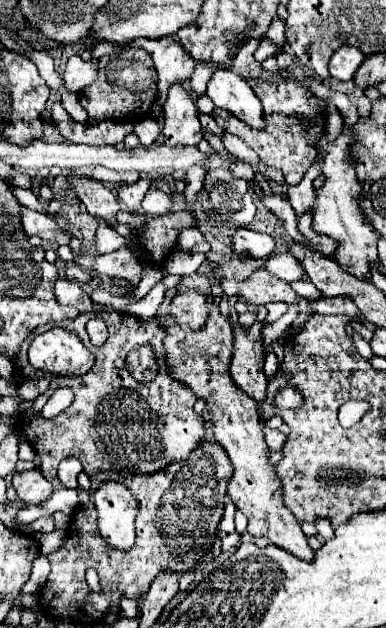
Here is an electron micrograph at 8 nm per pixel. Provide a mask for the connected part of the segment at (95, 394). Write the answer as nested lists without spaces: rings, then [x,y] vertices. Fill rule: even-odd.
[[[91,311],[81,313],[77,319],[63,321],[63,329],[75,331],[81,337],[83,345],[95,355],[95,363],[85,375],[79,375],[75,379],[59,375],[59,387],[69,387],[75,393],[73,405],[55,419],[43,421],[39,415],[31,423],[19,421],[17,425],[17,429],[27,435],[27,441],[43,459],[43,467],[39,469],[49,481],[57,477],[57,465],[61,463],[61,459],[71,455],[75,455],[83,463],[83,469],[89,477],[103,471],[121,471],[125,467],[137,467],[137,473],[143,475],[157,473],[175,461],[185,461],[203,443],[205,437],[203,417],[193,409],[193,391],[189,391],[185,383],[177,383],[177,379],[169,375],[169,369],[163,361],[165,329],[161,321],[143,321],[123,311],[107,311],[109,339],[103,347],[93,347],[87,337],[85,323],[91,317],[103,315],[105,311]],[[145,343],[151,343],[155,347],[161,365],[159,375],[151,383],[135,381],[125,369],[127,353]]]

